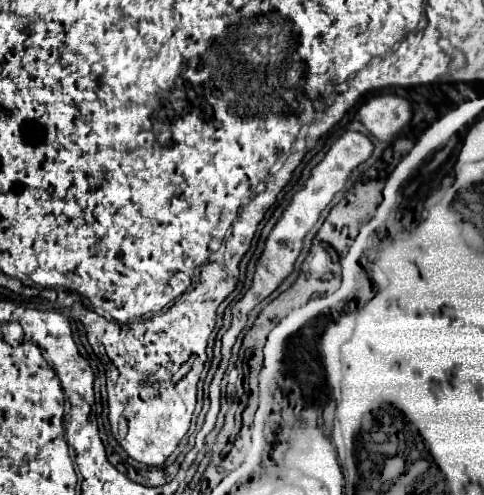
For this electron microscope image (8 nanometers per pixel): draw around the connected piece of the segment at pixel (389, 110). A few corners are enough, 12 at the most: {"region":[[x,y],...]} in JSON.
{"region":[[386,92],[364,103],[364,127],[382,143],[412,119],[410,103]]}

